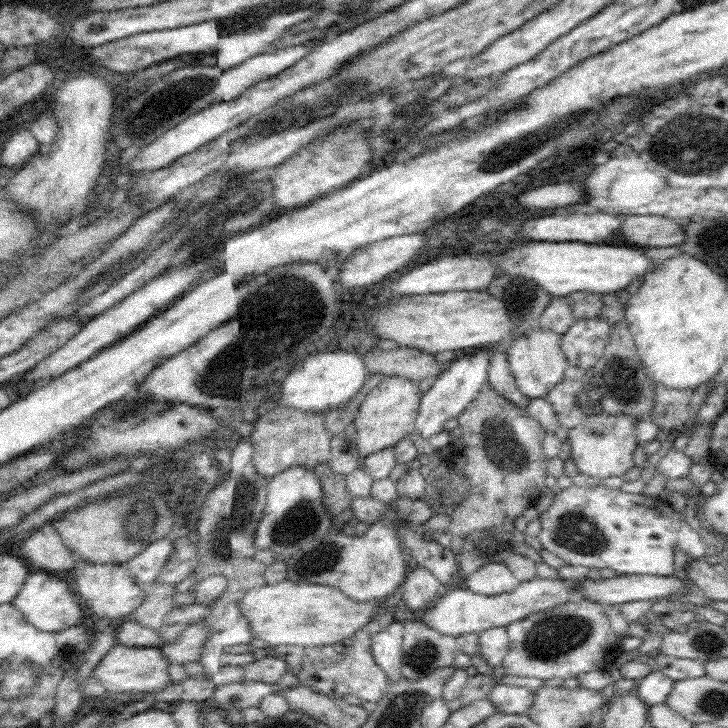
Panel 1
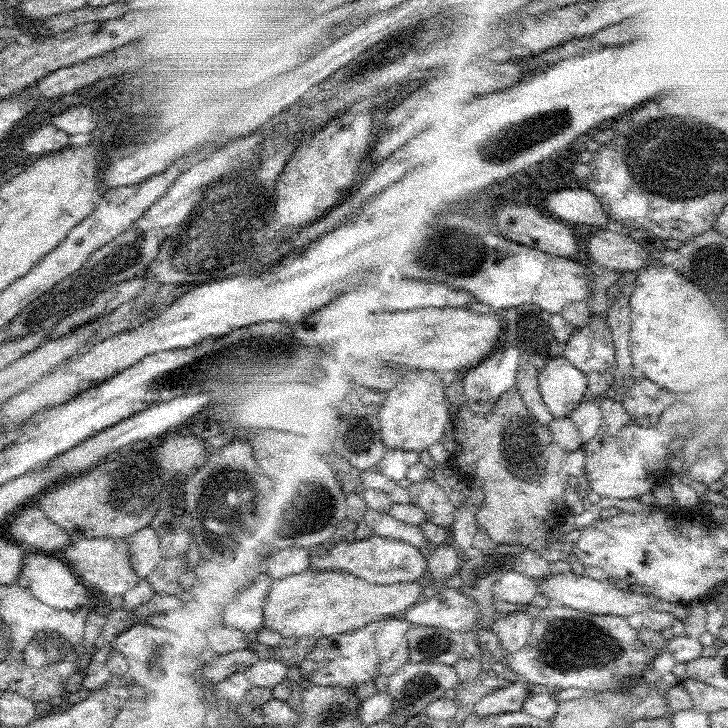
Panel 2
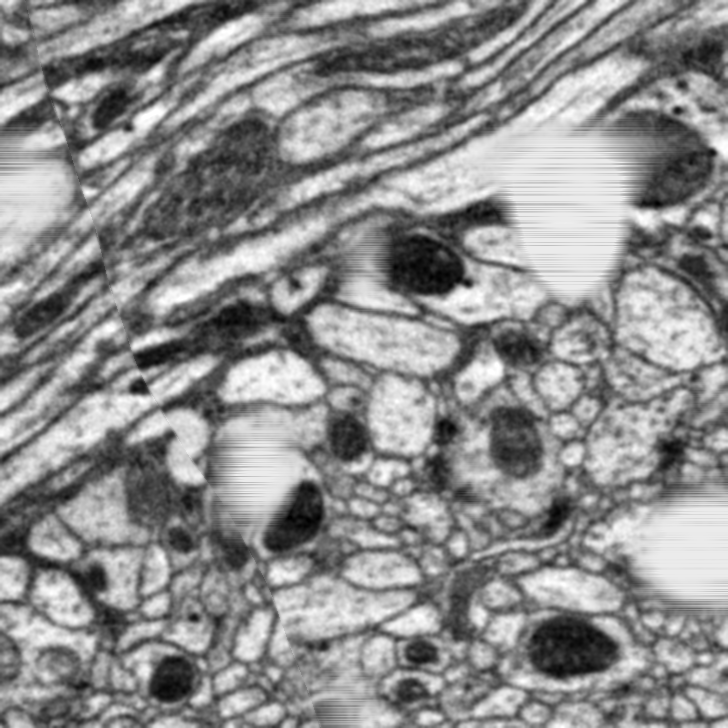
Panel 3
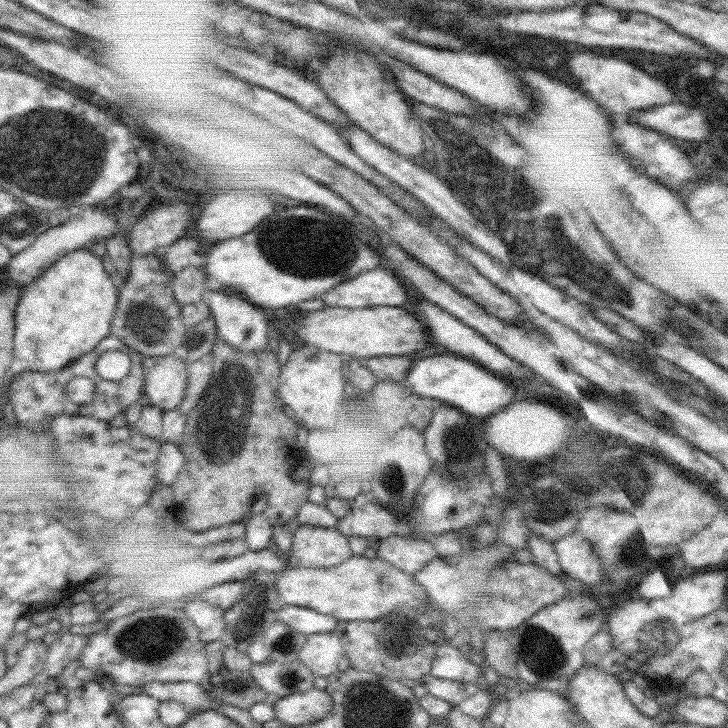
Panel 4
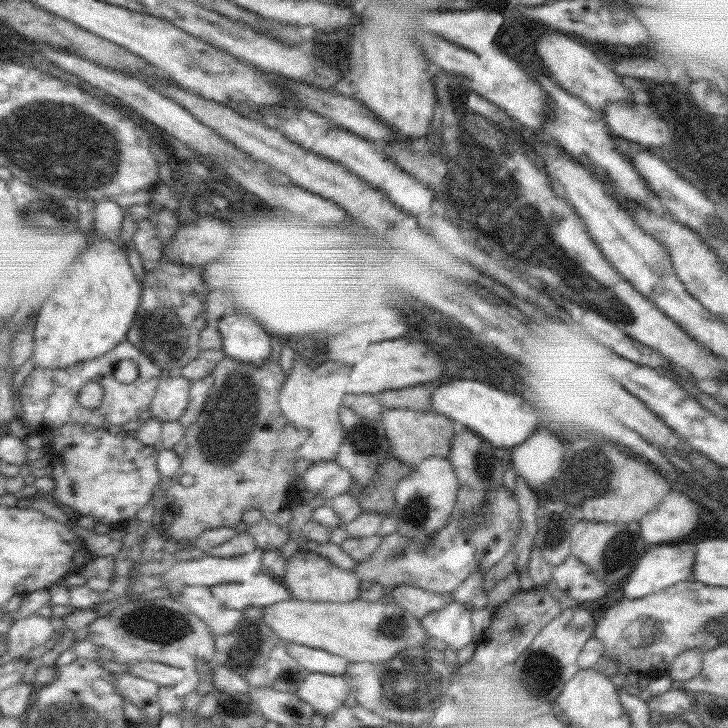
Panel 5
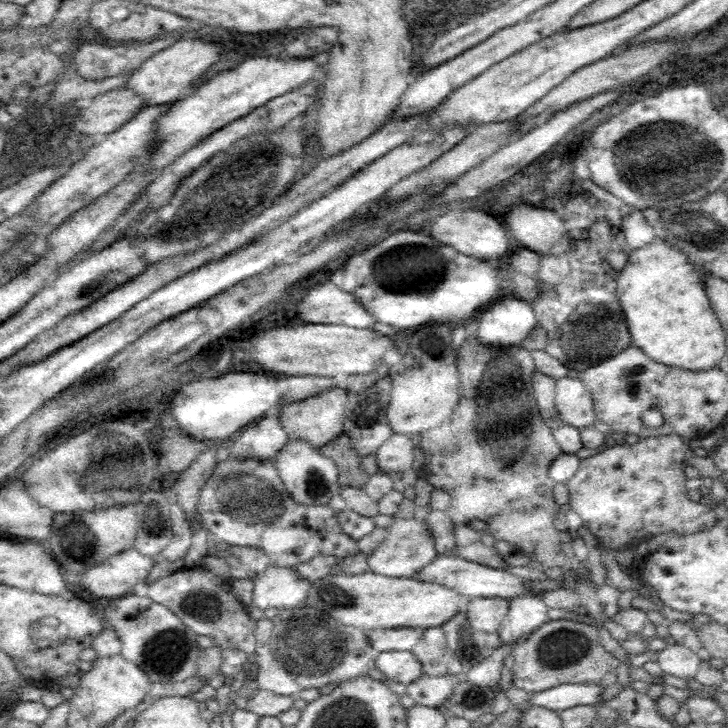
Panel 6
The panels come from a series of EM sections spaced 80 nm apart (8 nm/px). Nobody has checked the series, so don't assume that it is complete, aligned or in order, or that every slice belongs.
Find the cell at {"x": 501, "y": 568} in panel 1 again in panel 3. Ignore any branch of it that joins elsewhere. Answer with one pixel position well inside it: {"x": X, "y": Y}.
{"x": 501, "y": 594}

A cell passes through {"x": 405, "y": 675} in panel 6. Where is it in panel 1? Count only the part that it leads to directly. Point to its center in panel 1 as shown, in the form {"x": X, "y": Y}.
{"x": 386, "y": 648}

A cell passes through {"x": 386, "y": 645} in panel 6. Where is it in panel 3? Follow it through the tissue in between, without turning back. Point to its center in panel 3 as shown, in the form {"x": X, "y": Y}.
{"x": 422, "y": 620}

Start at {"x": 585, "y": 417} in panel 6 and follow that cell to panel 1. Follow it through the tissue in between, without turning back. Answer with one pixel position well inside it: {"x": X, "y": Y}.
{"x": 534, "y": 355}

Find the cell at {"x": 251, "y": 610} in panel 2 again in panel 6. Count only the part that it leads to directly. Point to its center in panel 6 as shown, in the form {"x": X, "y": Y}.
{"x": 278, "y": 587}

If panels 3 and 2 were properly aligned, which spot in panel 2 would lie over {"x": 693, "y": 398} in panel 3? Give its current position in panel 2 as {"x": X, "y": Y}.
{"x": 690, "y": 420}

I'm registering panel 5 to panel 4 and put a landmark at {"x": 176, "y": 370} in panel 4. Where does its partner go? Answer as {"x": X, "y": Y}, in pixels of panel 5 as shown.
{"x": 183, "y": 385}

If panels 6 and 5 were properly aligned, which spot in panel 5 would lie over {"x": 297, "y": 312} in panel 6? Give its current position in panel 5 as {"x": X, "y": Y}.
{"x": 417, "y": 324}

